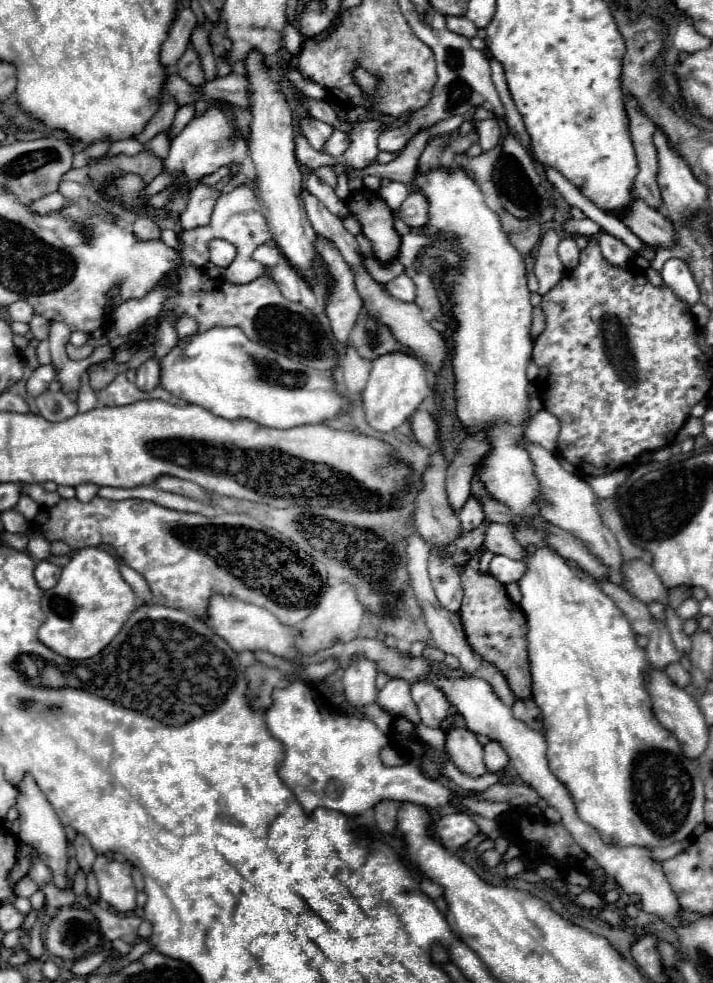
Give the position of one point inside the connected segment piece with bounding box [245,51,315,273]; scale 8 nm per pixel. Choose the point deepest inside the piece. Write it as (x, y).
(271, 142)

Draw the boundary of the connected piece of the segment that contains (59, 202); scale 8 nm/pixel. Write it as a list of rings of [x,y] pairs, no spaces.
[[[55,191],[55,193],[45,195],[43,199],[37,199],[37,201],[31,205],[31,211],[35,211],[35,213],[51,213],[51,211],[61,209],[65,203],[67,203],[67,199],[65,199],[59,191]]]

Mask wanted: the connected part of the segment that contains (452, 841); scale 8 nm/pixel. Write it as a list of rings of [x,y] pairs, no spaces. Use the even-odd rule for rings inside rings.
[[[451,813],[431,825],[433,837],[447,849],[459,849],[479,833],[479,827],[465,813]]]

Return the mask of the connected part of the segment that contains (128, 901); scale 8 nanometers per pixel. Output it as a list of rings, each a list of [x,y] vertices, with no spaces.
[[[97,855],[93,871],[99,883],[99,899],[111,905],[115,911],[125,913],[135,909],[135,885],[133,885],[133,863],[115,861],[105,855]]]

